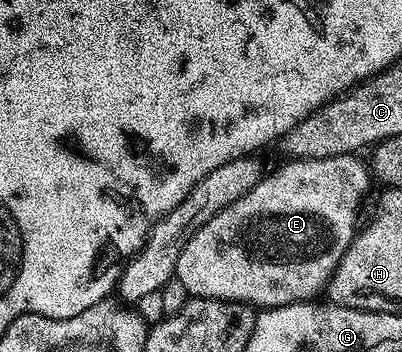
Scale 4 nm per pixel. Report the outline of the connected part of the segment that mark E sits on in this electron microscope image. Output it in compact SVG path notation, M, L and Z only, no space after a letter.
M351 153L326 159L288 159L290 161L286 162L277 173L269 172L264 176L258 183L258 187L254 187L254 191L246 191L246 195L242 195L242 199L238 199L234 203L230 203L230 207L218 211L218 215L214 215L214 219L210 219L210 223L198 227L198 231L194 231L182 247L182 255L178 255L178 267L176 268L175 277L182 283L182 287L186 287L189 298L209 297L219 301L240 301L244 305L260 309L273 309L279 305L292 305L295 301L311 301L319 298L319 293L321 296L325 292L328 280L334 275L342 255L357 235L358 226L361 224L360 204L363 203L368 188L374 185L369 166L365 162L363 165L359 161L360 159L359 156Z

